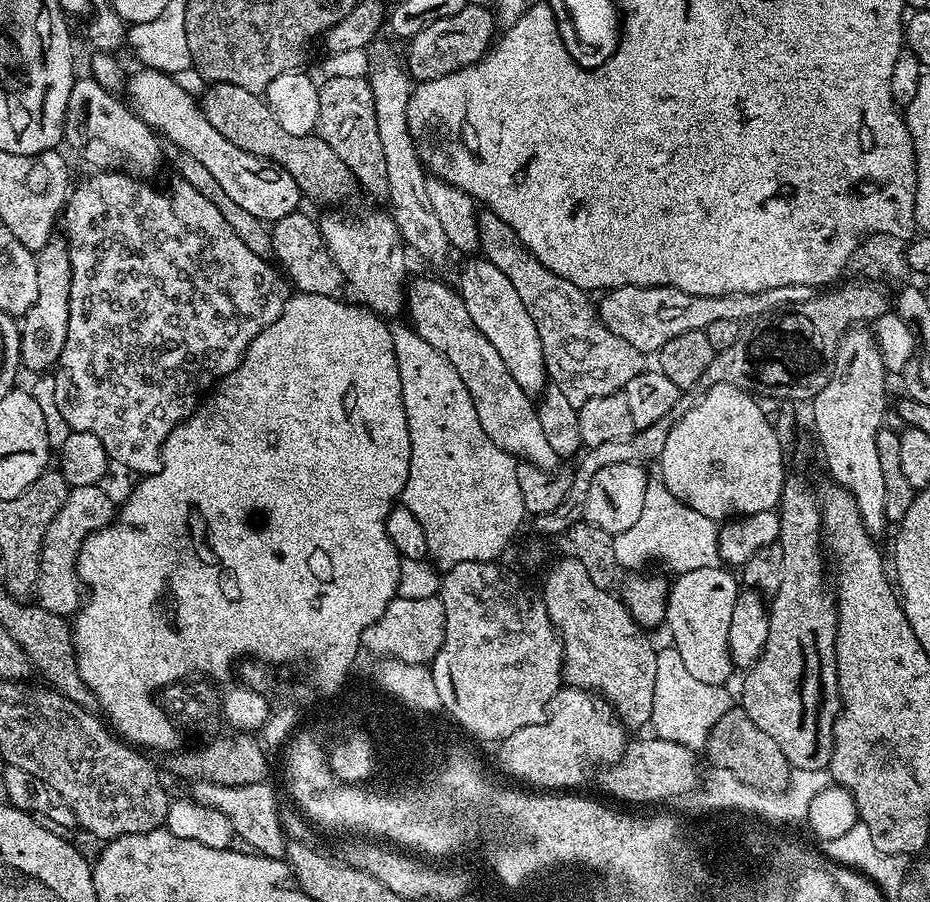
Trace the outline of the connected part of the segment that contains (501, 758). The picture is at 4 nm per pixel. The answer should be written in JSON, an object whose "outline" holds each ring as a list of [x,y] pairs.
{"outline":[[[561,686],[552,695],[546,715],[539,724],[527,724],[499,741],[496,760],[500,768],[508,776],[516,780],[525,780],[525,785],[536,790],[576,790],[579,784],[584,784],[591,774],[592,768],[611,766],[624,752],[626,729],[616,719],[611,708],[603,700],[582,688]]]}

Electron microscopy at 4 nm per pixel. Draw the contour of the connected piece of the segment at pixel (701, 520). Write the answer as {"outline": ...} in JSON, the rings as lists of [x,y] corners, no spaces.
{"outline":[[[652,482],[646,490],[646,498],[642,498],[642,515],[638,517],[638,522],[634,522],[630,530],[614,536],[613,540],[614,556],[624,570],[640,568],[646,561],[658,557],[672,564],[676,560],[676,552],[680,552],[685,569],[711,568],[718,560],[720,528],[717,521],[698,514],[698,510],[674,498],[663,482]]]}

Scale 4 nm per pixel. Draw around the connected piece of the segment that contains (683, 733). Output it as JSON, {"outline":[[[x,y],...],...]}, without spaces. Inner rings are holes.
{"outline":[[[670,644],[662,646],[655,660],[654,705],[649,720],[653,735],[659,740],[686,745],[695,752],[703,749],[714,723],[734,706],[733,693],[731,696],[728,690],[725,685],[701,682],[691,677],[676,648]]]}

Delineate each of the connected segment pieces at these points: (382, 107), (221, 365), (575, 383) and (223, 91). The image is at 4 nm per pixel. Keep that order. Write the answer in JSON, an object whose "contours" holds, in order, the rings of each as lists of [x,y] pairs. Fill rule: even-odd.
{"contours":[[[[384,60],[381,64],[373,63],[367,77],[374,94],[374,118],[378,122],[378,139],[382,142],[382,154],[386,154],[387,199],[392,200],[390,215],[398,226],[400,239],[413,253],[416,251],[428,264],[440,264],[450,254],[450,247],[446,233],[430,206],[430,198],[426,198],[426,182],[429,177],[420,162],[408,125],[408,103],[414,84],[409,73],[401,65],[400,68],[392,61]]],[[[100,170],[89,180],[71,189],[62,213],[62,232],[64,236],[72,282],[70,294],[72,295],[72,309],[68,319],[68,333],[64,349],[54,372],[56,381],[56,401],[58,410],[62,410],[62,418],[66,418],[69,429],[78,432],[89,432],[100,438],[102,446],[113,461],[124,460],[124,464],[132,472],[151,474],[160,467],[160,449],[164,446],[164,439],[172,431],[173,421],[164,420],[172,412],[172,407],[183,398],[184,392],[192,392],[203,380],[211,376],[223,378],[230,375],[245,350],[282,314],[290,295],[290,284],[283,271],[271,259],[254,254],[246,242],[239,237],[229,217],[208,196],[203,196],[192,184],[176,184],[169,192],[159,192],[151,188],[151,183],[137,178],[123,170]]],[[[484,210],[479,213],[477,228],[480,231],[480,248],[483,255],[494,266],[498,266],[498,270],[502,270],[506,278],[510,278],[518,298],[522,298],[522,306],[526,306],[538,330],[538,338],[542,338],[542,354],[544,364],[548,368],[549,381],[562,392],[571,406],[579,410],[586,402],[590,402],[590,398],[602,398],[620,392],[630,382],[630,378],[646,371],[645,353],[634,350],[630,342],[618,338],[618,334],[611,332],[600,321],[597,305],[593,301],[592,304],[588,301],[591,300],[589,293],[574,282],[554,274],[554,270],[546,270],[546,266],[542,266],[542,262],[534,258],[534,254],[526,251],[523,244],[516,239],[511,224],[502,222],[502,218]]],[[[213,84],[207,90],[209,92],[205,94],[204,100],[202,96],[202,107],[210,126],[214,126],[222,138],[234,142],[238,150],[246,150],[246,154],[254,154],[259,160],[286,170],[286,174],[298,182],[301,197],[308,199],[309,196],[316,204],[340,206],[343,200],[350,199],[358,192],[356,179],[346,162],[342,162],[342,158],[338,158],[338,154],[334,154],[334,150],[330,150],[330,146],[326,146],[320,136],[288,133],[278,123],[278,118],[274,118],[263,95],[229,84]]]]}

